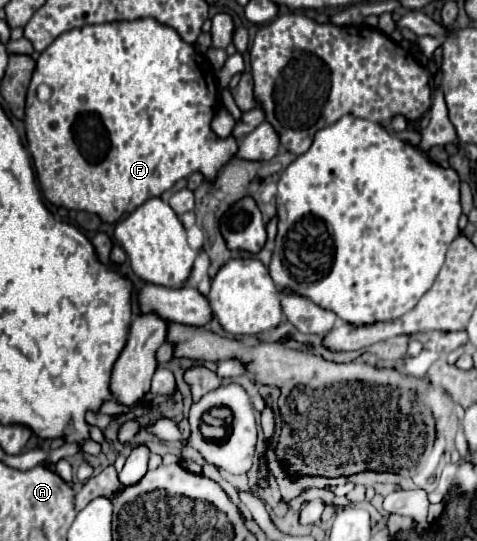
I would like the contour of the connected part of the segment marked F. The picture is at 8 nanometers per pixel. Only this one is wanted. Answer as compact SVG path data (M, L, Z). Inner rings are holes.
M137 19L137 21L119 21L119 23L101 23L101 25L85 25L79 29L71 29L61 33L37 59L37 67L27 91L27 109L25 109L25 127L27 127L27 145L33 157L33 165L37 171L37 179L41 185L41 191L45 199L57 207L75 209L75 211L87 211L101 217L105 223L117 223L125 215L129 215L133 209L137 209L141 203L145 203L151 197L159 197L163 191L171 189L179 179L189 177L193 171L201 171L207 181L213 181L221 165L225 165L231 157L237 153L237 139L227 137L219 139L211 131L211 119L219 107L217 101L217 79L213 67L209 67L209 61L201 57L201 53L181 41L175 29L161 25L153 19ZM41 83L47 83L51 87L51 99L47 103L39 103L35 91Z

